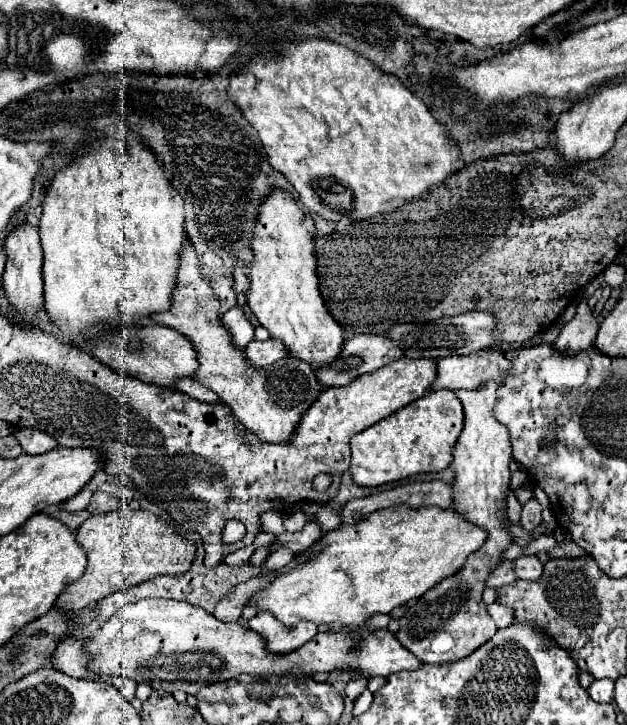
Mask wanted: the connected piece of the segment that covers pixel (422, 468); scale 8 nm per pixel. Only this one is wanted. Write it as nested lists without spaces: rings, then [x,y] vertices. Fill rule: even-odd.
[[[435,390],[351,438],[351,476],[359,486],[381,486],[421,472],[441,472],[451,464],[453,448],[465,424],[463,404],[453,390]]]

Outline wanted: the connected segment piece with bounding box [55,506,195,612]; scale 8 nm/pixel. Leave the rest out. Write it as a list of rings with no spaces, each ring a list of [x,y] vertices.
[[[127,506],[87,518],[77,530],[77,542],[85,548],[89,562],[85,574],[69,584],[55,602],[55,606],[67,612],[77,612],[109,594],[153,580],[161,574],[185,574],[195,558],[195,544],[185,540],[175,526],[145,510],[131,510]]]

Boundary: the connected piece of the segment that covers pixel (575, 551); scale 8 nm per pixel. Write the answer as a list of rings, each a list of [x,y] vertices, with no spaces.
[[[571,542],[571,544],[567,544],[567,546],[561,546],[561,544],[559,544],[555,550],[549,550],[547,554],[555,559],[587,556],[587,552],[585,552],[581,546],[577,546],[575,542]]]

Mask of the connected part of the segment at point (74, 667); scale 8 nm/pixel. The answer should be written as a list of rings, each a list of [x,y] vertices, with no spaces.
[[[63,638],[51,658],[59,672],[73,678],[87,678],[87,670],[83,670],[83,662],[87,664],[87,660],[83,660],[83,640]]]

